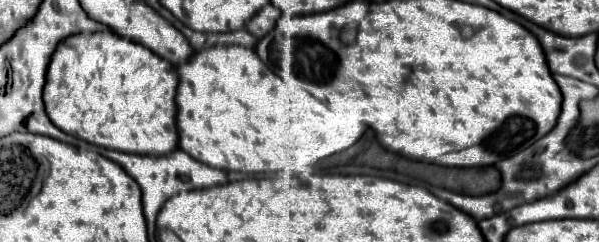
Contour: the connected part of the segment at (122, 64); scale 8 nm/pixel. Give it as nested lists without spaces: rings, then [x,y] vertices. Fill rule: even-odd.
[[[111,31],[63,39],[47,67],[43,101],[61,131],[97,147],[137,155],[169,155],[177,149],[177,67],[147,47]]]

